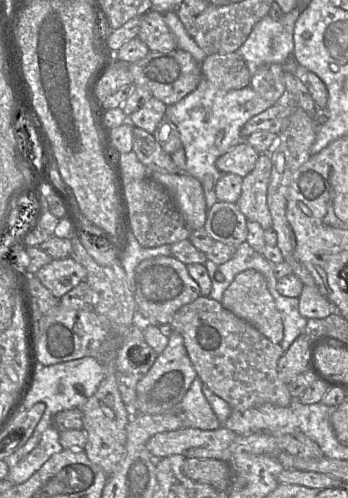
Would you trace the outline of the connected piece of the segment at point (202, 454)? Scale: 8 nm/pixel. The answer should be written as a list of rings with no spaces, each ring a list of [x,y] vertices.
[[[184,426],[153,435],[146,447],[151,455],[159,458],[180,454],[186,458],[217,459],[228,463],[230,446],[236,437],[235,432],[224,426],[216,430]]]

